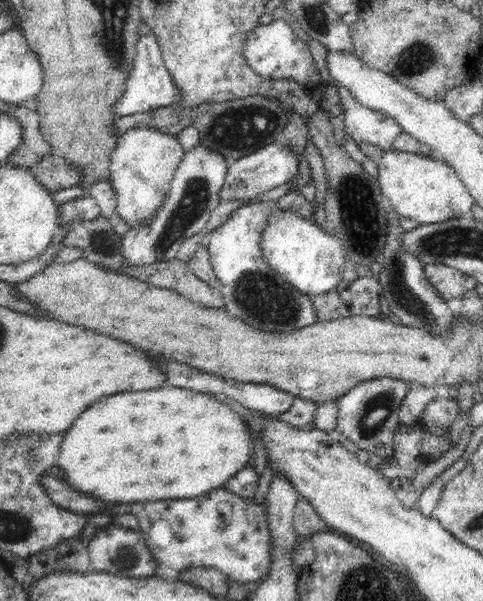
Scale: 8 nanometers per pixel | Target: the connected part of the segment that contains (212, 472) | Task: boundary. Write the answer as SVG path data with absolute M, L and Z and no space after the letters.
M187 388L102 398L80 414L55 460L64 482L100 502L196 498L249 466L254 445L245 419L221 398Z

